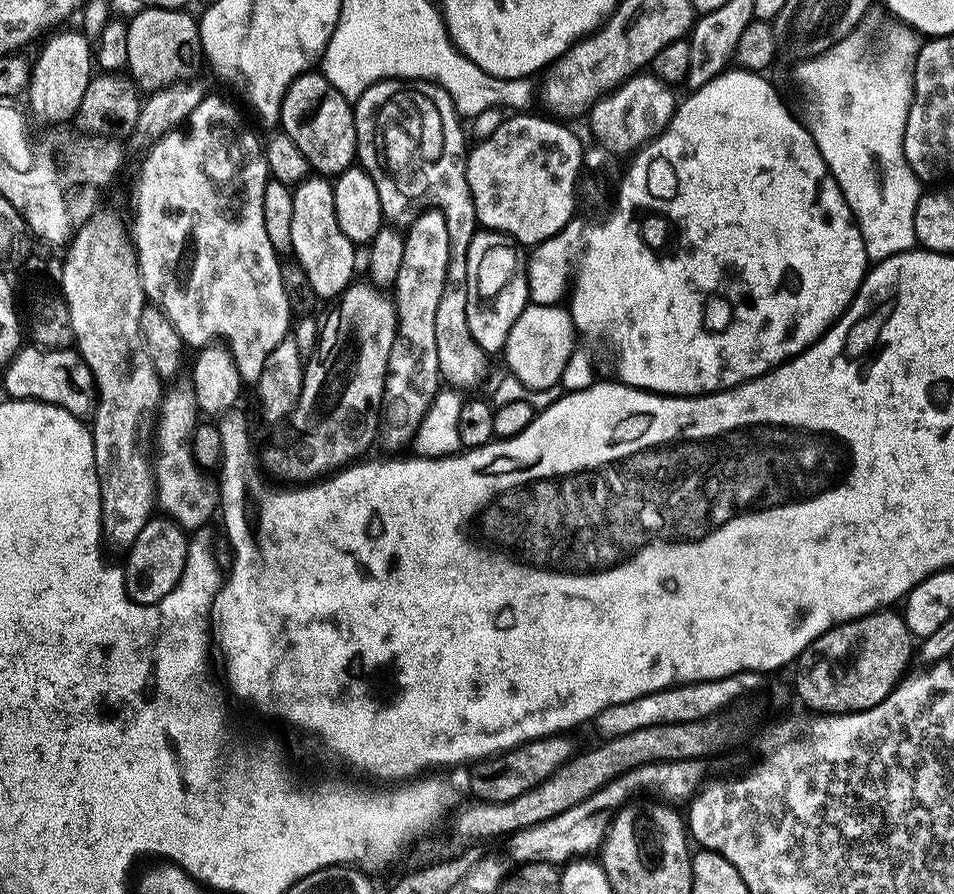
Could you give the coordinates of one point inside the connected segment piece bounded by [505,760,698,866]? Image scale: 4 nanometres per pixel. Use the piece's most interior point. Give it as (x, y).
(576, 833)

